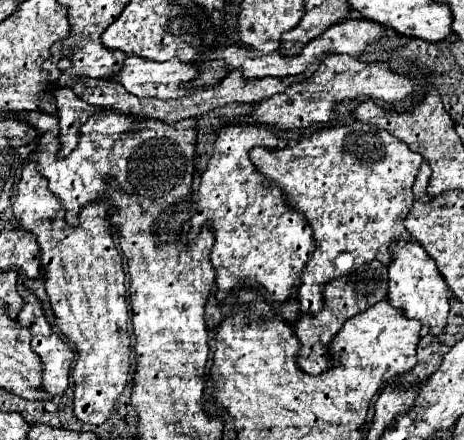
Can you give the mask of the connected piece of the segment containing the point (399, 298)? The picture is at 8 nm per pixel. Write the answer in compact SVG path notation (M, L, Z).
M394 240L390 244L392 262L388 264L390 284L388 284L388 302L394 308L402 308L408 318L418 318L422 326L438 336L446 326L448 316L448 284L436 268L436 262L426 254L418 242Z

